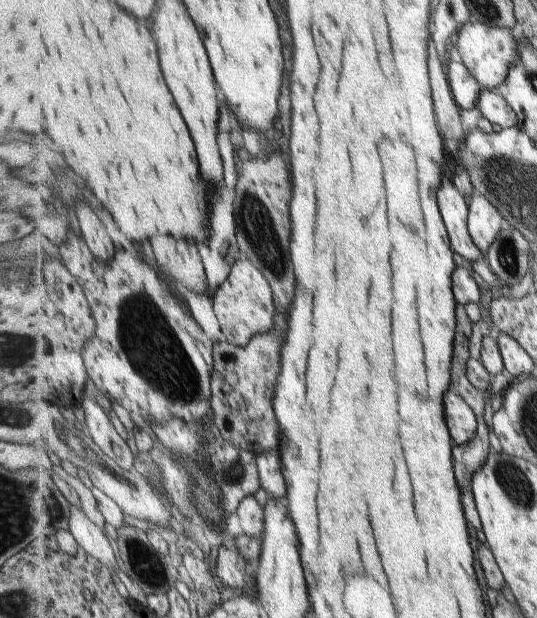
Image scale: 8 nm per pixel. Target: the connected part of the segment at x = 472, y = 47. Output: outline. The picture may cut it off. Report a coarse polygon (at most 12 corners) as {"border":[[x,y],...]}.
{"border":[[471,22],[454,41],[484,89],[499,89],[520,62],[508,28]]}

